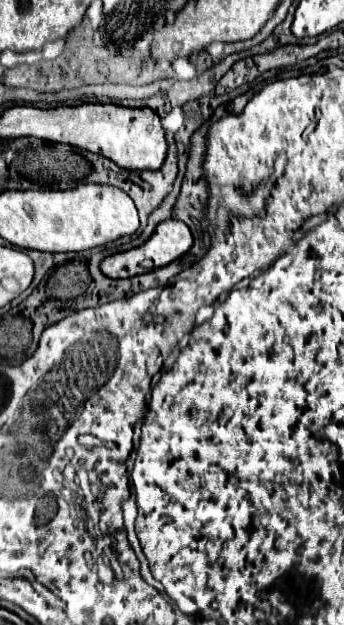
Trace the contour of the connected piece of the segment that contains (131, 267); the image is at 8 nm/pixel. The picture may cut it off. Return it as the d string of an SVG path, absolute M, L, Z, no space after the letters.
M165 220L155 228L153 236L145 244L141 244L141 246L137 246L133 250L127 250L127 252L117 252L113 256L107 256L101 262L101 272L107 278L131 278L131 276L137 276L137 274L145 274L145 272L151 272L155 268L171 264L173 260L183 256L191 248L191 244L193 244L193 236L191 236L185 222L181 222L181 220Z

